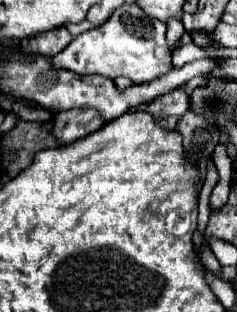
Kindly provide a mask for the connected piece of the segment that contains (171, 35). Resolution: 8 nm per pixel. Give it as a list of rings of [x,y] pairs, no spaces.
[[[169,18],[169,22],[167,22],[167,42],[169,42],[171,50],[175,50],[175,44],[179,44],[179,38],[183,36],[183,32],[185,32],[185,28],[183,28],[181,20]]]

